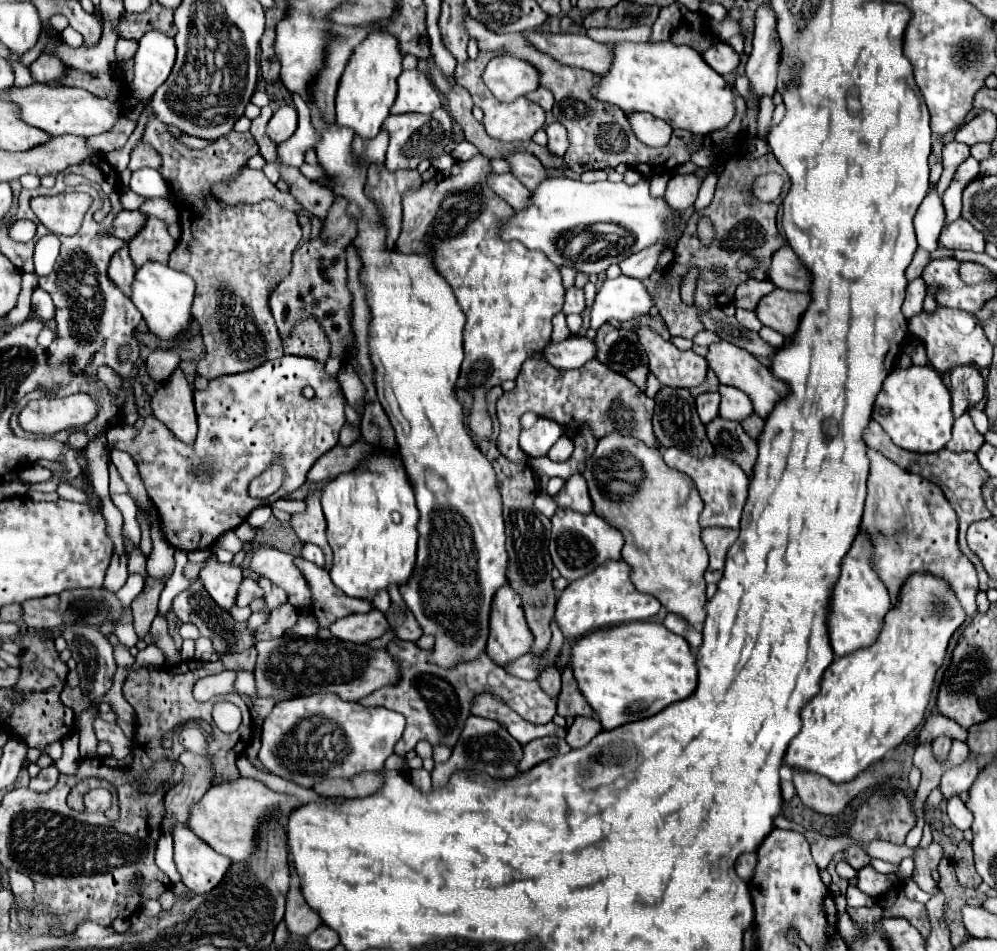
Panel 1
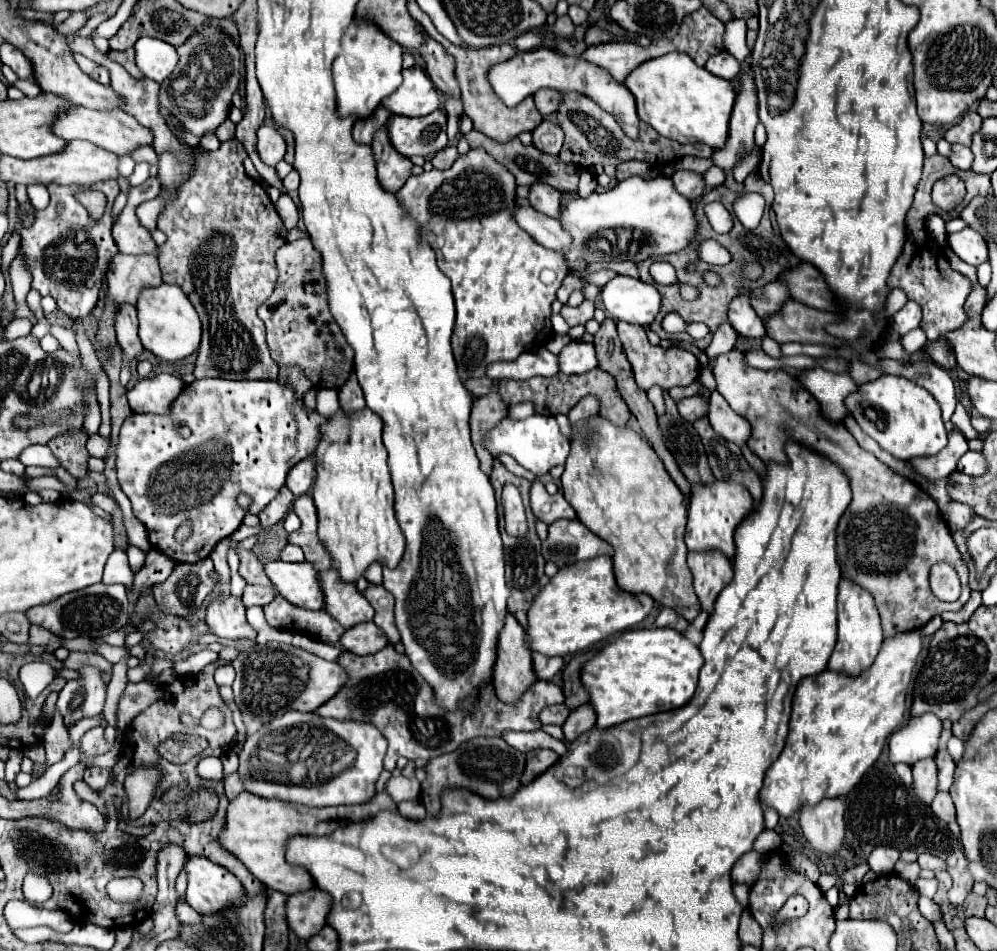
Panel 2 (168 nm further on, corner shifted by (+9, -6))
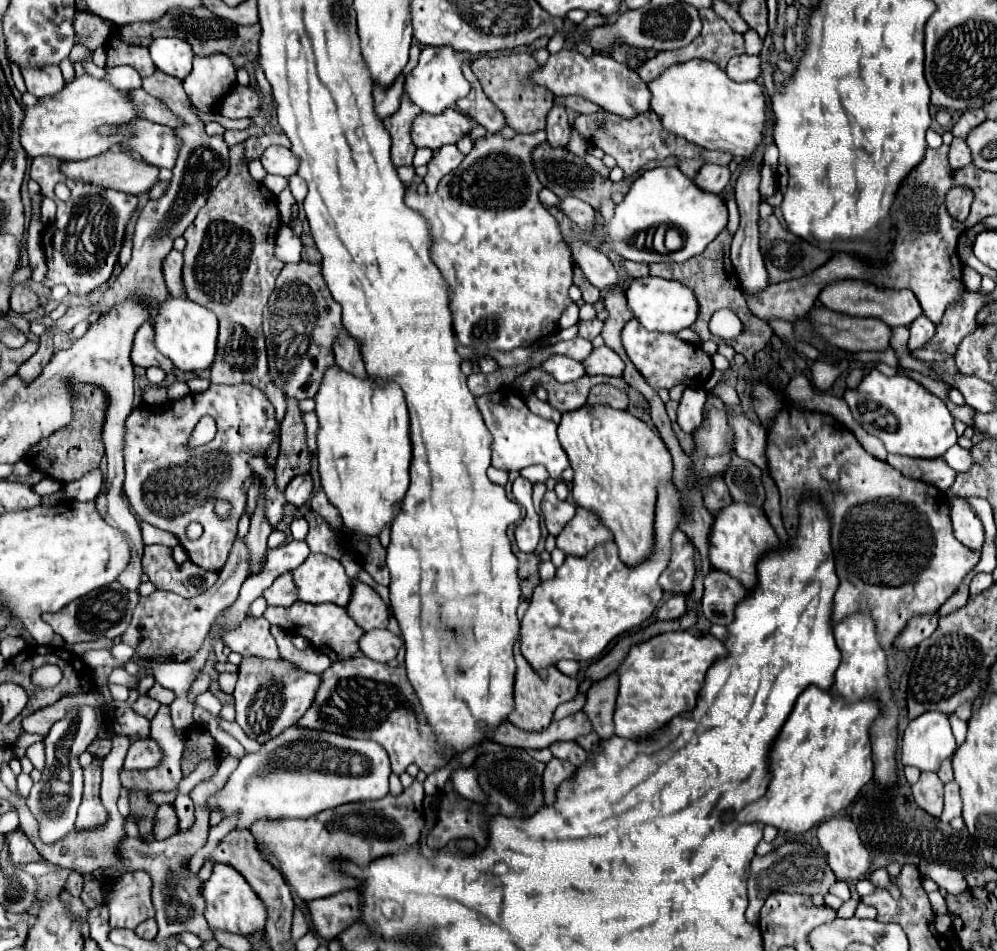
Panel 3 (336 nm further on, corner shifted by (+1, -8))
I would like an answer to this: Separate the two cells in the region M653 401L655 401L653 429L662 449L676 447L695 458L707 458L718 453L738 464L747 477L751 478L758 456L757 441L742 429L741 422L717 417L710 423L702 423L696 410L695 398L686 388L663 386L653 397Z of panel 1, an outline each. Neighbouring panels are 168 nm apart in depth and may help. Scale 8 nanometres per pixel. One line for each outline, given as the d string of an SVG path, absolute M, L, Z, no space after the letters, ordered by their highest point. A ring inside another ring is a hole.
M663 386L653 397L653 401L653 429L662 449L676 447L695 458L707 458L715 454L714 446L708 440L705 424L698 416L695 398L688 389Z
M717 417L705 424L705 428L715 453L731 459L731 462L738 464L747 477L751 478L758 456L757 441L742 429L740 423Z

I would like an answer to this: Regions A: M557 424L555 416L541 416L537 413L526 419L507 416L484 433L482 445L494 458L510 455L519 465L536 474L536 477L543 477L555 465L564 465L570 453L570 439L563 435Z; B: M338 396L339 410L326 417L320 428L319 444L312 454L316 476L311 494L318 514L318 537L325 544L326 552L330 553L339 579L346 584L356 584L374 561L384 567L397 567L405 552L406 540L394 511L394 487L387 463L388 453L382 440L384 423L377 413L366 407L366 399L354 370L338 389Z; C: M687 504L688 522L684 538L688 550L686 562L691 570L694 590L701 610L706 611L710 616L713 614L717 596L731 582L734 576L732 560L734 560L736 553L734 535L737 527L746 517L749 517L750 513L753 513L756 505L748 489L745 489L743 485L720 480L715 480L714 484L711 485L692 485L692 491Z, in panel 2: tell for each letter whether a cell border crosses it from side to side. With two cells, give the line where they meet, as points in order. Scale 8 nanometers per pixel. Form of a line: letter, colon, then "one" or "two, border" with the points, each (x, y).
A: one
B: two, border (340, 406), (347, 411), (354, 411), (365, 407)
C: two, border (688, 552), (718, 550), (731, 561)

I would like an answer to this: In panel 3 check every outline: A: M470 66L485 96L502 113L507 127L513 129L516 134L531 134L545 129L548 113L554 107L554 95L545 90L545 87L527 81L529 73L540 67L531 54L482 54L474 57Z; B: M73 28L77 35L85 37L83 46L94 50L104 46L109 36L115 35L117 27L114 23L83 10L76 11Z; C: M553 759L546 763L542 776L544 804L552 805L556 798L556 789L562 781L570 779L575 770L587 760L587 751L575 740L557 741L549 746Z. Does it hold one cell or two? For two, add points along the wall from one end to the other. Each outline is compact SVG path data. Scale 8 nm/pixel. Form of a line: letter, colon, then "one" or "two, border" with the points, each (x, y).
A: one
B: one
C: two, border (553, 757), (568, 760), (577, 767)

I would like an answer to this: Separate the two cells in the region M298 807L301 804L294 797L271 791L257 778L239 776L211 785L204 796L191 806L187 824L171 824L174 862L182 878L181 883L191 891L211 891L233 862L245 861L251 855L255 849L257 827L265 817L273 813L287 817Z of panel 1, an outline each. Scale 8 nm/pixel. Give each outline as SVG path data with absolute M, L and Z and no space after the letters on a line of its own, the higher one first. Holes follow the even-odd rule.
M239 776L211 785L204 796L191 806L187 827L219 855L233 862L245 861L255 849L255 833L259 823L273 813L290 816L290 812L298 807L301 804L294 797L271 791L257 778Z
M173 822L170 833L174 841L174 862L176 862L176 869L182 878L181 883L184 883L191 891L200 893L207 893L207 891L214 889L233 861L216 853L210 845L204 843L200 837L192 833L187 824Z

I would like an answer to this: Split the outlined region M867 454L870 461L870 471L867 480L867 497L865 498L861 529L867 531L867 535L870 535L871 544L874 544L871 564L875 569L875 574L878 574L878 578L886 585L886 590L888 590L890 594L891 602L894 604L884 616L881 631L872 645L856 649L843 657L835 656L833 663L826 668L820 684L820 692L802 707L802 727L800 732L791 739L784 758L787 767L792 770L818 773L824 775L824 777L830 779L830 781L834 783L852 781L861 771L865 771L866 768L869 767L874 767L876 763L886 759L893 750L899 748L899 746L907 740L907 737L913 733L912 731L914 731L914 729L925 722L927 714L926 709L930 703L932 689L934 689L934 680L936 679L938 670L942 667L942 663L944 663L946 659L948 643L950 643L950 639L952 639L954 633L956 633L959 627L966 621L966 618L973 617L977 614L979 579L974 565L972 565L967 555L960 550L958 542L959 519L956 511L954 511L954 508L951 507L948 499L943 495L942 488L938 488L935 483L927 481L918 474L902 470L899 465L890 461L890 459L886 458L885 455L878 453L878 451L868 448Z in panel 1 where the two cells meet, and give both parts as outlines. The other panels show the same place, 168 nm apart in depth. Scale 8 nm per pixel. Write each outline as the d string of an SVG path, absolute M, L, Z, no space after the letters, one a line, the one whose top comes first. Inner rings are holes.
M868 448L870 471L867 480L867 497L861 520L861 529L870 535L873 547L871 564L875 574L886 585L891 602L897 602L898 592L905 584L906 579L913 574L932 574L937 578L944 578L951 586L959 602L962 604L967 617L977 614L977 594L979 593L978 577L974 565L967 555L960 550L958 542L959 519L950 502L943 495L942 488L927 481L920 475L905 471L899 465L890 461L885 455Z
M932 574L910 575L898 592L897 602L884 616L876 641L843 657L835 656L824 671L820 692L802 707L802 727L791 739L785 753L787 767L824 775L834 783L845 783L886 759L925 722L934 680L946 659L948 643L966 618L966 611L944 578Z

